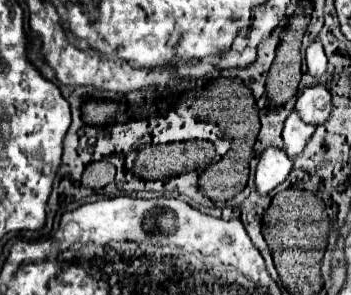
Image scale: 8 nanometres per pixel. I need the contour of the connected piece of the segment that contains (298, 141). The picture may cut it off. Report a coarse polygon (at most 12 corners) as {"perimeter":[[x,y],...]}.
{"perimeter":[[293,110],[283,128],[283,150],[291,160],[315,132]]}

